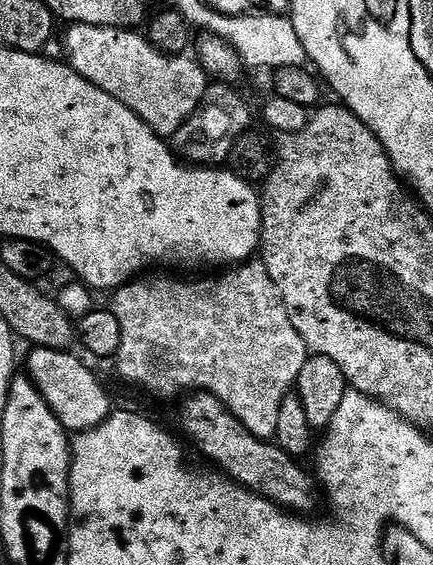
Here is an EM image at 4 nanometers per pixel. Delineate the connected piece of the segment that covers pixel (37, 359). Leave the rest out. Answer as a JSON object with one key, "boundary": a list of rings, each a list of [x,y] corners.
{"boundary":[[[36,347],[30,348],[28,351],[30,353],[27,376],[35,383],[39,395],[43,395],[47,407],[51,407],[51,411],[57,416],[59,423],[66,431],[73,435],[86,433],[89,429],[97,429],[109,418],[111,412],[109,393],[105,390],[104,383],[76,357],[76,352],[64,349],[38,349]]]}

